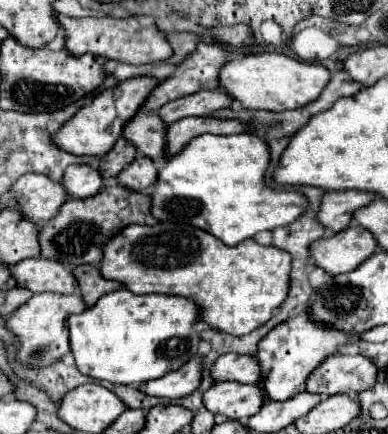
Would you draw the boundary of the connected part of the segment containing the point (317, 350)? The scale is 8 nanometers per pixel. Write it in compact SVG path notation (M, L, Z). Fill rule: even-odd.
M307 310L303 314L299 314L297 318L291 318L279 326L275 326L275 330L271 330L267 334L267 338L263 338L257 346L257 364L261 368L261 378L257 382L257 386L261 388L261 394L267 400L273 402L281 402L287 398L293 398L295 394L303 392L305 380L311 374L311 368L319 366L319 362L323 362L323 358L337 354L337 346L339 344L347 344L359 340L359 336L353 334L343 334L341 330L329 328L329 326L319 326L317 322L311 322L311 318L307 318Z

